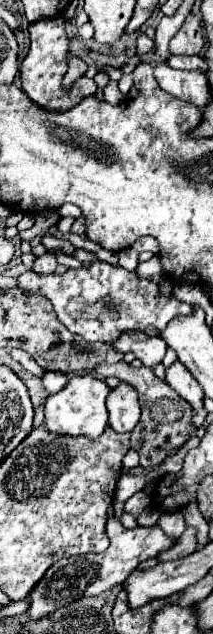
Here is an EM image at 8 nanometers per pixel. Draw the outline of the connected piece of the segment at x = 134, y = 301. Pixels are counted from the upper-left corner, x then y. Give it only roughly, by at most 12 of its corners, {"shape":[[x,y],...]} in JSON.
{"shape":[[94,261],[18,287],[86,341],[158,335],[192,313],[154,281]]}

